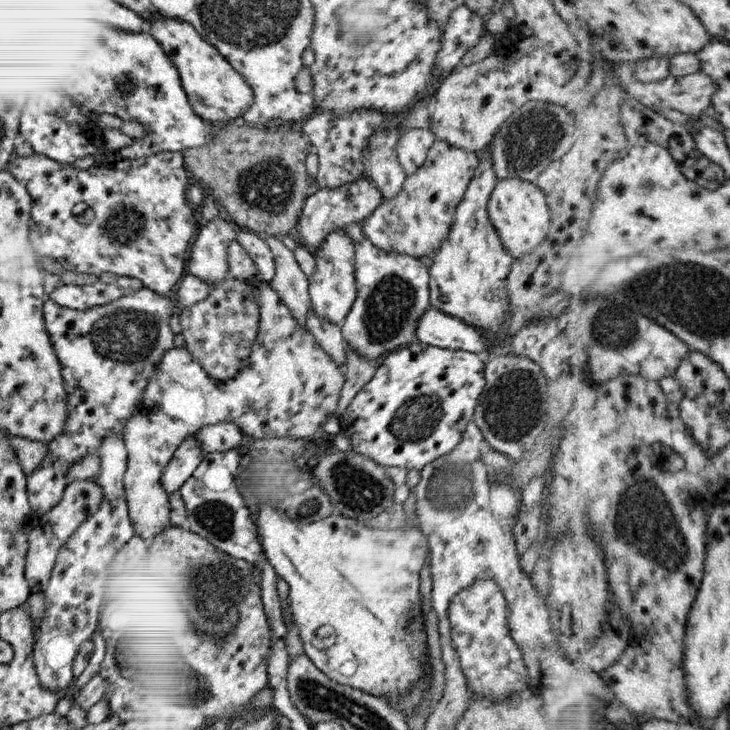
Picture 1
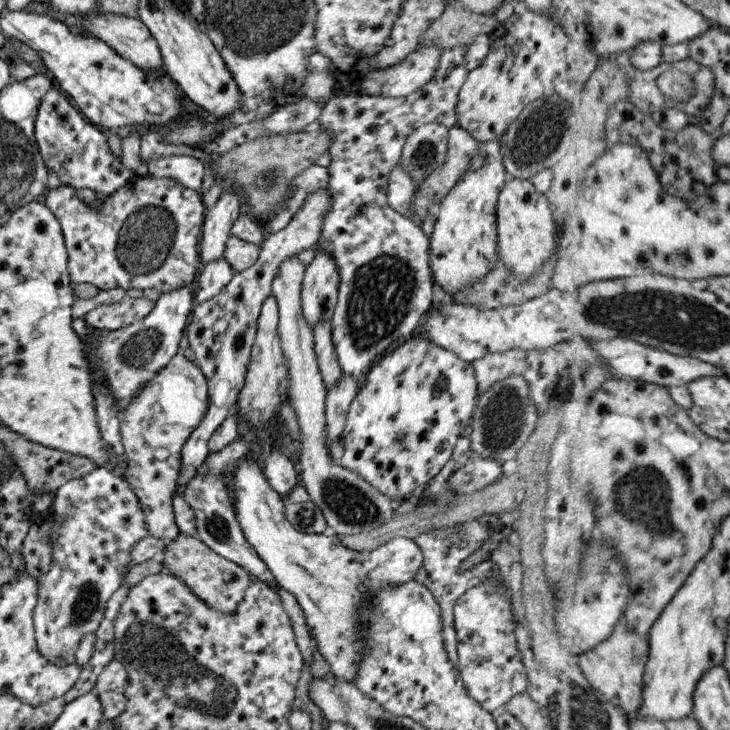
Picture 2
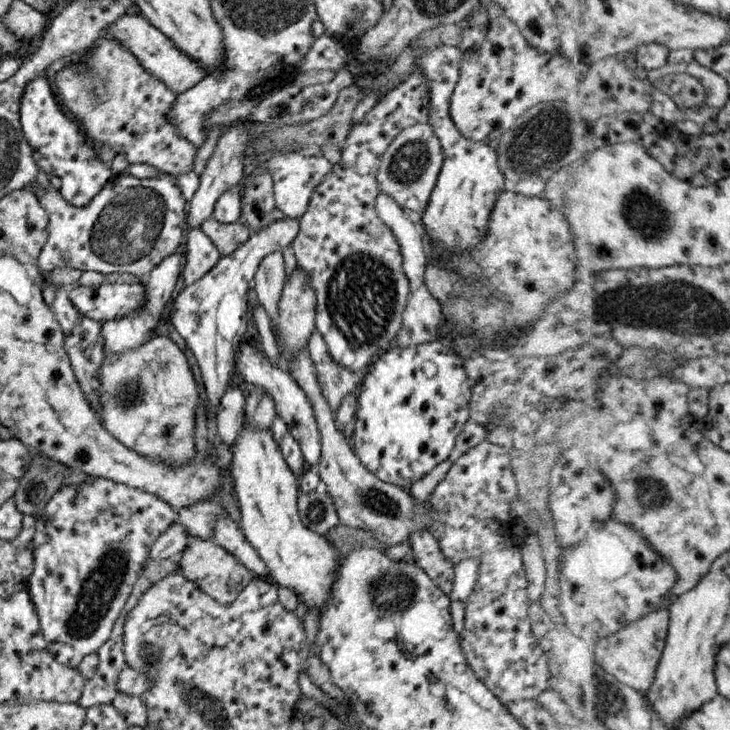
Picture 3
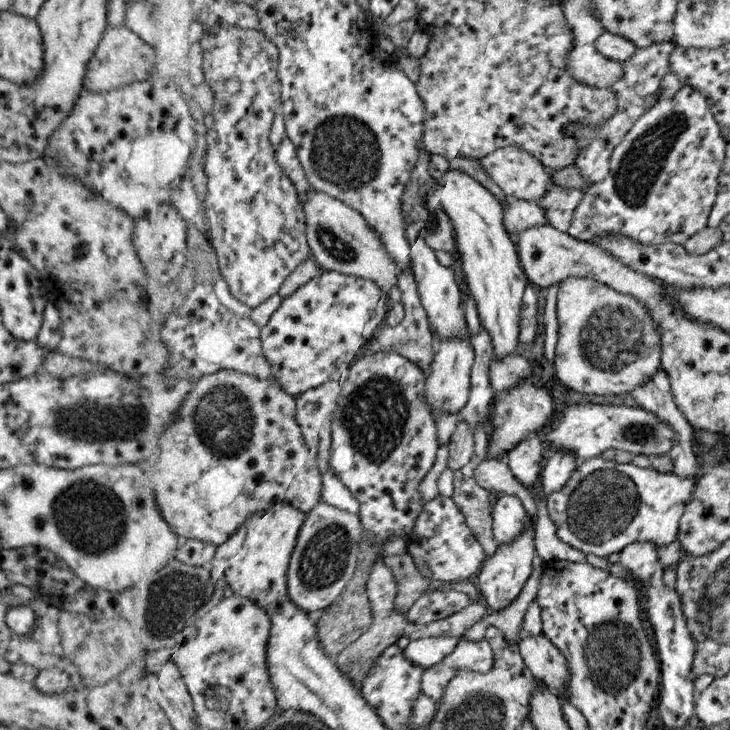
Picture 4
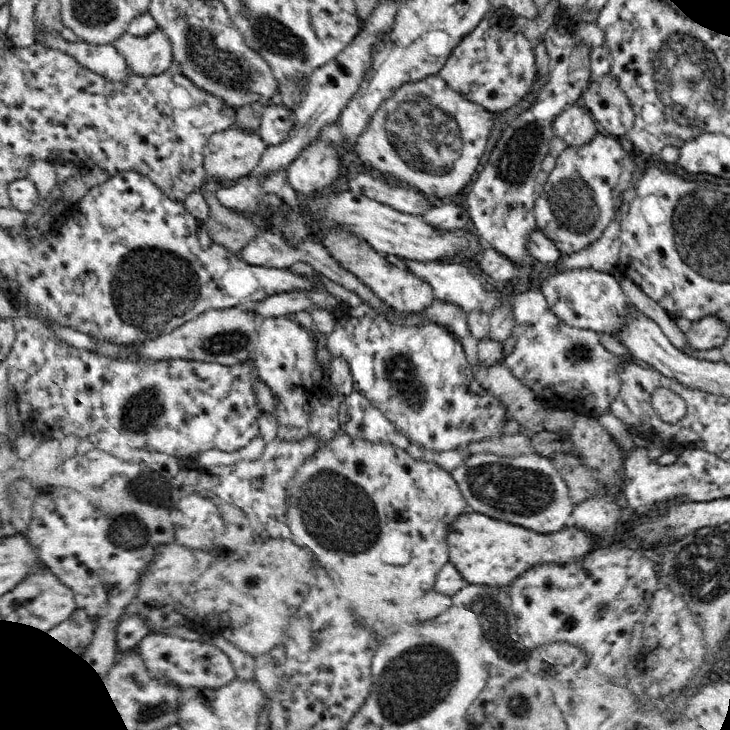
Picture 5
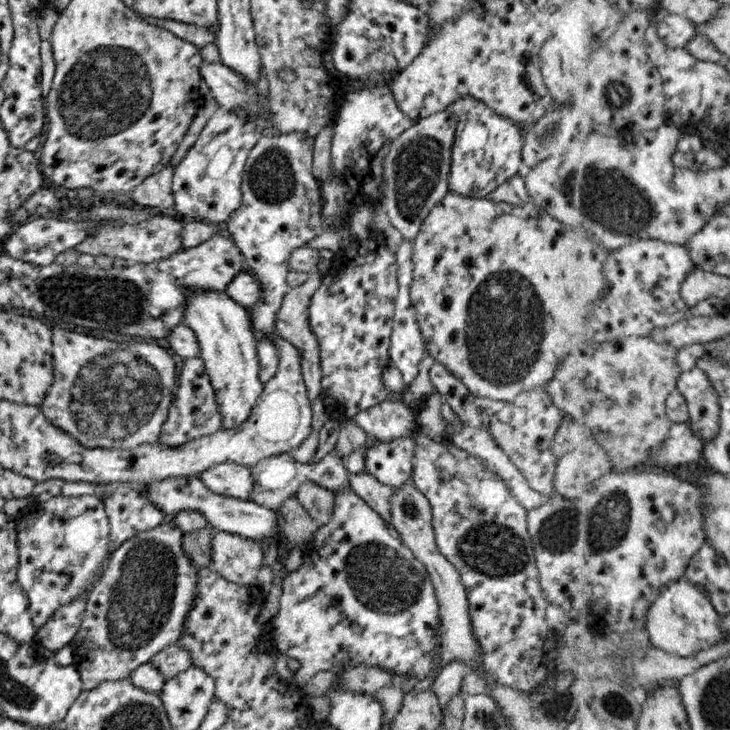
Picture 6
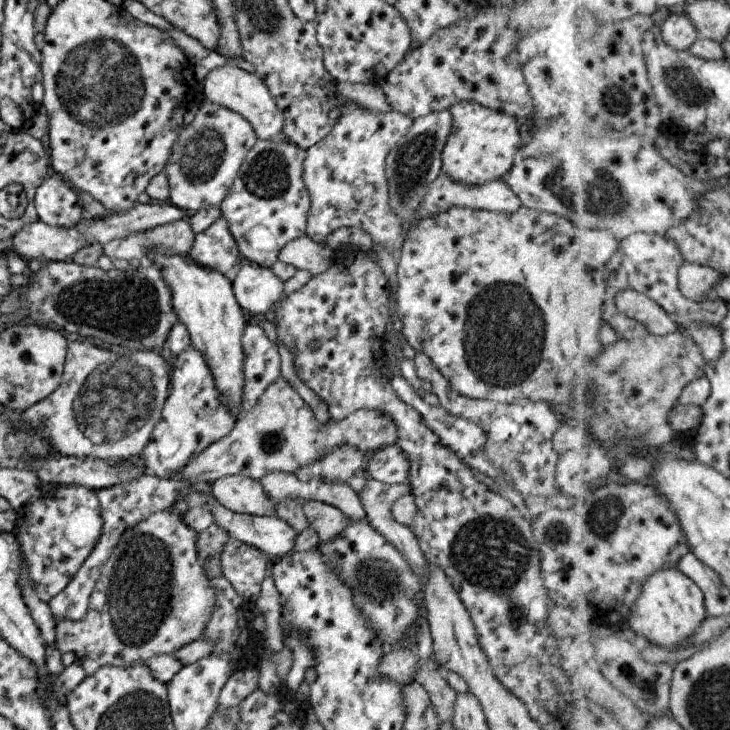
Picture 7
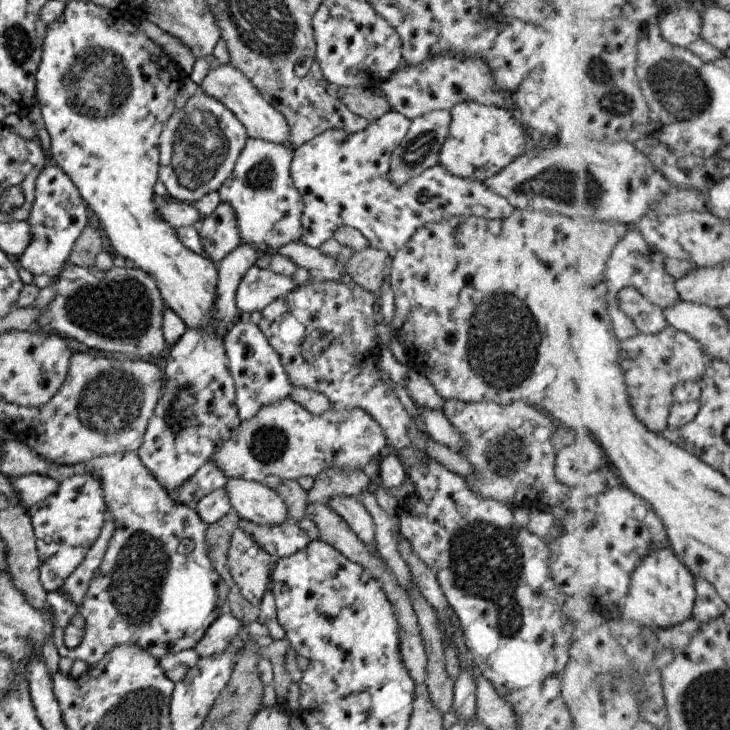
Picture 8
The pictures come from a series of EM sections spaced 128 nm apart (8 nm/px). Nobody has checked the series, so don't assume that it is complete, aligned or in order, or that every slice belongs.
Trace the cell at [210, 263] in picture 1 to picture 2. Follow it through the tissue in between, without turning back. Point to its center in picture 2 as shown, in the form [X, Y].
[218, 220]

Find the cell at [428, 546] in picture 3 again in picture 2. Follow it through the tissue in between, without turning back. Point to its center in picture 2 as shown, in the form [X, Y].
[444, 550]

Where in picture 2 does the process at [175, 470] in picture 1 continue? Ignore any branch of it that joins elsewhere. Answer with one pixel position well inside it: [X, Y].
[226, 362]

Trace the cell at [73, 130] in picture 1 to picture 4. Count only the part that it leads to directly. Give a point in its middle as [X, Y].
[676, 647]

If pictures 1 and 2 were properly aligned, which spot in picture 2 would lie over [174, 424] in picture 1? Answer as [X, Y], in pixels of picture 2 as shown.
[176, 431]

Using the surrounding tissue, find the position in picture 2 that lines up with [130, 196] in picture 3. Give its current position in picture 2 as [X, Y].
[147, 209]

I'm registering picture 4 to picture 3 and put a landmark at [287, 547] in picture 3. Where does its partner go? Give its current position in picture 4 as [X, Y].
[455, 191]

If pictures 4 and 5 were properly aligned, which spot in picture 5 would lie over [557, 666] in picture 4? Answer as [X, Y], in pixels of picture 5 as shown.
[725, 307]

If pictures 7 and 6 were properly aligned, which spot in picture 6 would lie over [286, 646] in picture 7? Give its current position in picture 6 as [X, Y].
[288, 644]

